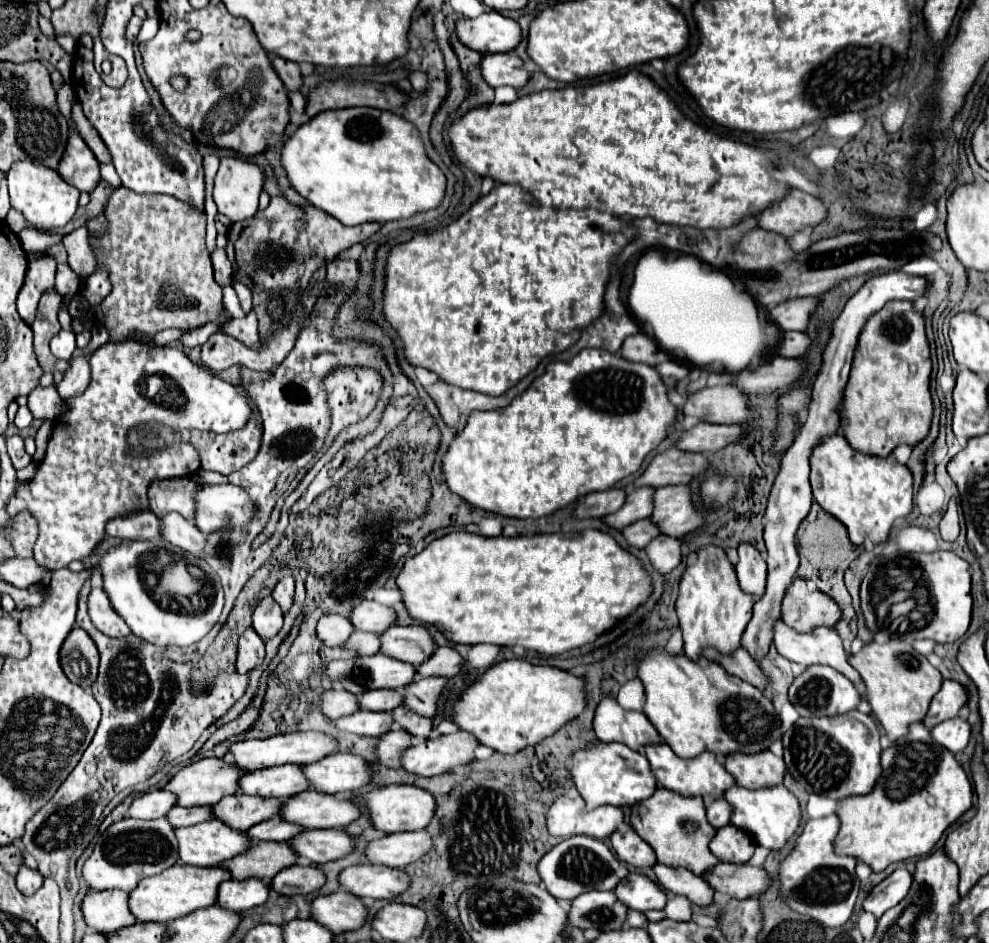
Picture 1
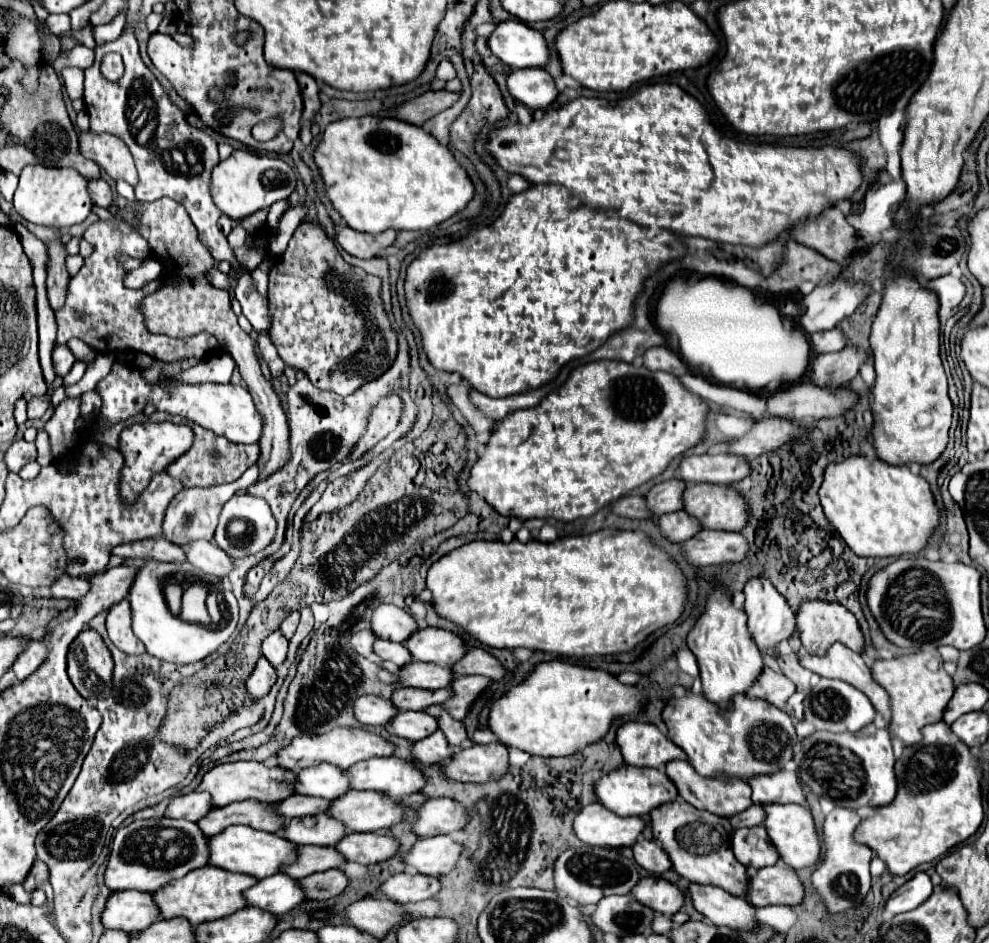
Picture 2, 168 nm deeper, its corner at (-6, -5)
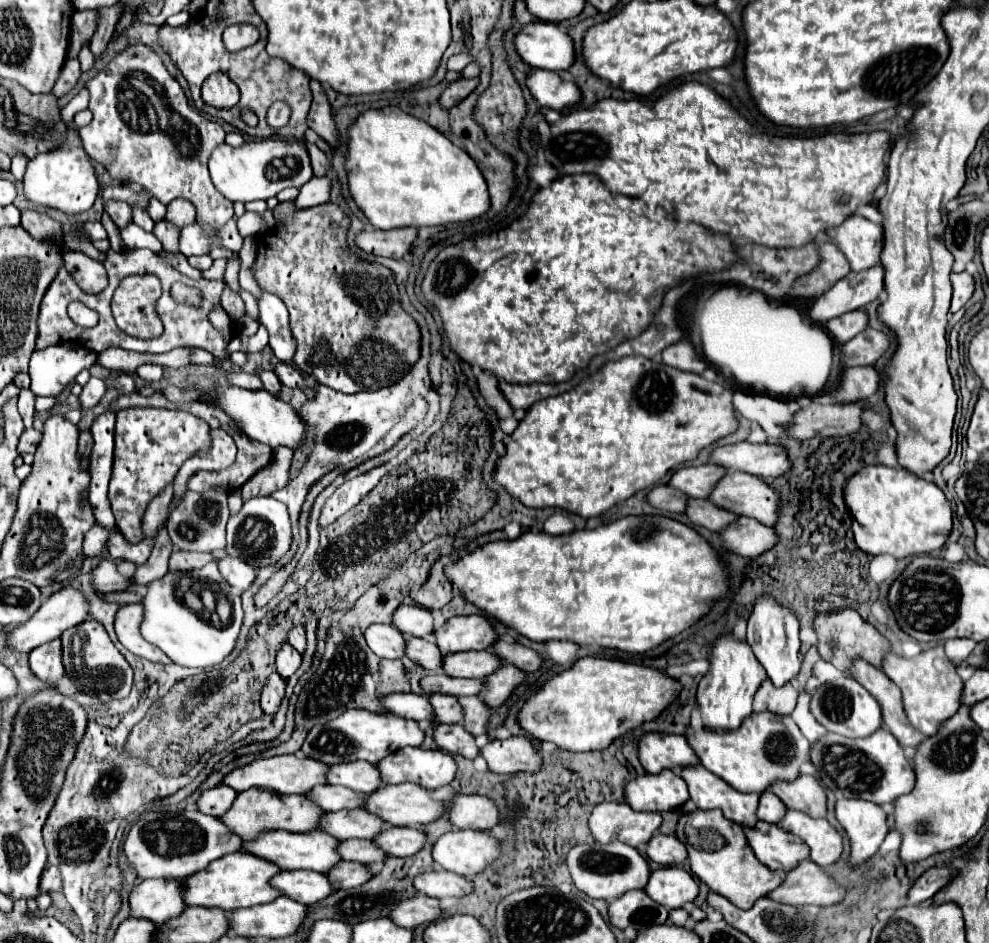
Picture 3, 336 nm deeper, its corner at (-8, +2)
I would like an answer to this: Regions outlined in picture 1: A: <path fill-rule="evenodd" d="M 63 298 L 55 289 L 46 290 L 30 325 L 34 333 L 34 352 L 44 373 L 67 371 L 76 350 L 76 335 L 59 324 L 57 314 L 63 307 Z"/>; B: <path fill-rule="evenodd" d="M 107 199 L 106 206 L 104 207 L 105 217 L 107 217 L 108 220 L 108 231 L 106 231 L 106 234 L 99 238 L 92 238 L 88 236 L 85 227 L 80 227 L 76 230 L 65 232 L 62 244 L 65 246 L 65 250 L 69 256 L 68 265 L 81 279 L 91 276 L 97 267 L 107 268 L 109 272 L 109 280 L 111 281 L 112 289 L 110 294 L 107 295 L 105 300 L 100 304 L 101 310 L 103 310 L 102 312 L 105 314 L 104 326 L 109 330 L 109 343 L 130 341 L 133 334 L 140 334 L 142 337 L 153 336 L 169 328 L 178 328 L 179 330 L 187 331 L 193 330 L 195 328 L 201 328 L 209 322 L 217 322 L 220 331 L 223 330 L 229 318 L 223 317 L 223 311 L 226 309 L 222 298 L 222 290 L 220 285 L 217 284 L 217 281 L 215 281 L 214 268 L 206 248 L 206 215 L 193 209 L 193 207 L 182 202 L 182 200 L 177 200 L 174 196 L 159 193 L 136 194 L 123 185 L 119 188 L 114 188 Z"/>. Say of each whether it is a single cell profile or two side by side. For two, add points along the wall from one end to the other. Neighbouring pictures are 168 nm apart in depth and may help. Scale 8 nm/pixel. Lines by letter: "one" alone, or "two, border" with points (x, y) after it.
A: two, border (62, 329), (49, 341), (48, 347), (55, 357), (69, 361)
B: two, border (90, 237), (89, 243), (97, 255), (98, 266)

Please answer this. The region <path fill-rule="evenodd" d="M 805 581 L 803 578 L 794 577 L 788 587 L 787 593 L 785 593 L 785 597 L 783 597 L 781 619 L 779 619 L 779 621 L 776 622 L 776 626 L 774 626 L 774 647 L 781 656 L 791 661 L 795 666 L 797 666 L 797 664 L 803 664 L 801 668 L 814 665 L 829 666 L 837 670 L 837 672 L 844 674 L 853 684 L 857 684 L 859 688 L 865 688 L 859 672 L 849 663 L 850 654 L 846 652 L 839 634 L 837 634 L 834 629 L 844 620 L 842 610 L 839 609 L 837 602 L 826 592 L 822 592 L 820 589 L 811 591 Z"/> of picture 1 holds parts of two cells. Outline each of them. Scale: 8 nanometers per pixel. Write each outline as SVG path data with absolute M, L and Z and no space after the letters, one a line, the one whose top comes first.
M794 577L781 606L781 619L799 633L820 627L835 628L844 617L839 605L826 592L811 591L803 578Z
M779 619L774 626L774 647L781 656L791 661L795 666L803 664L801 668L814 665L829 666L844 674L853 684L857 684L859 688L865 688L861 676L853 666L849 663L850 654L846 652L843 642L834 628L820 627L813 632L799 633L791 627L783 623L783 619Z

